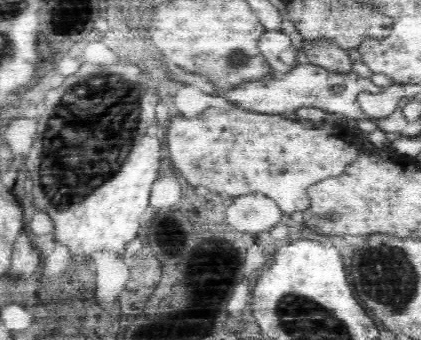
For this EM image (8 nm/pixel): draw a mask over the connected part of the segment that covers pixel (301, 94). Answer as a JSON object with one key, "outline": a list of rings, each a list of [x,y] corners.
{"outline":[[[309,62],[301,63],[293,70],[280,76],[272,77],[271,75],[263,81],[243,84],[239,89],[229,93],[217,93],[217,91],[213,90],[213,96],[228,100],[245,111],[265,115],[279,115],[289,110],[295,111],[304,107],[312,107],[327,113],[344,115],[349,119],[371,119],[361,110],[360,104],[357,103],[357,96],[361,92],[381,94],[383,87],[373,84],[370,79],[361,78],[354,71],[337,73]]]}

